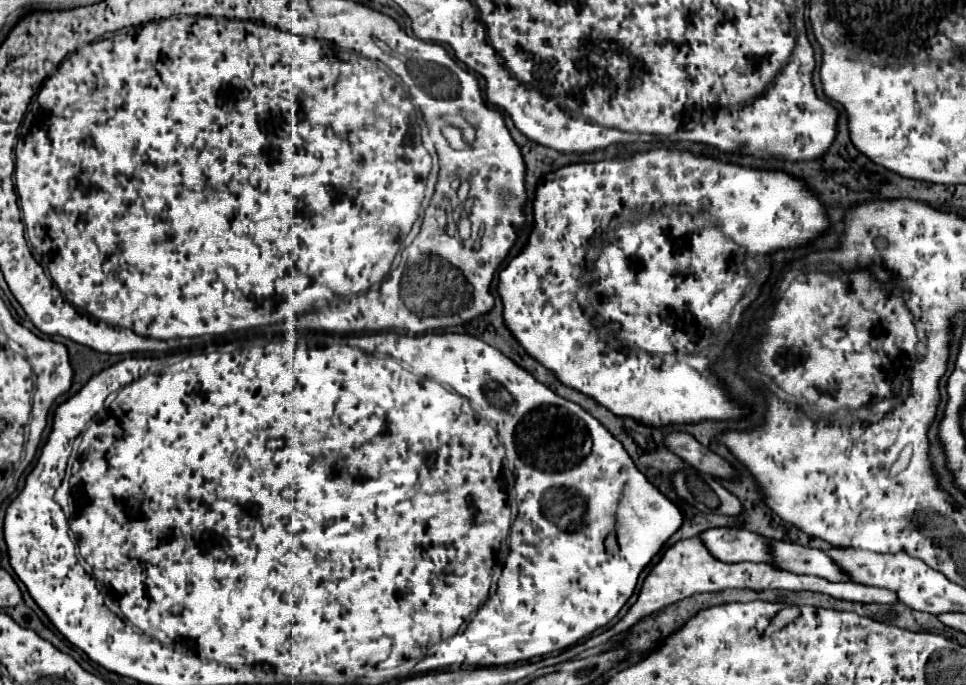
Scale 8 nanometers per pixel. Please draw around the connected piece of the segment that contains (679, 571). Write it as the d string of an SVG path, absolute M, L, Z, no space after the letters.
M692 537L692 539L682 539L682 541L676 541L674 545L670 545L666 551L664 551L664 555L660 557L660 561L652 567L652 571L648 573L648 577L644 579L644 583L642 583L642 589L640 589L640 595L638 595L638 601L628 609L628 613L624 615L624 619L620 619L614 626L605 630L600 635L592 636L586 639L585 641L579 642L575 644L575 649L568 650L577 650L577 655L582 651L597 647L601 644L606 643L608 640L617 636L618 633L622 633L622 631L626 631L630 625L634 625L638 619L642 619L642 617L646 617L646 615L650 615L650 613L654 613L654 611L658 611L658 609L662 609L662 607L666 607L666 605L670 605L670 603L676 603L676 601L680 601L680 599L684 599L684 597L690 597L690 595L696 595L696 593L716 593L716 591L724 591L724 589L754 589L754 591L762 591L762 589L788 589L788 591L818 591L818 593L826 593L826 595L830 595L830 597L836 597L836 599L844 599L844 601L860 601L860 603L898 603L896 601L896 597L892 597L892 593L888 593L888 589L872 589L872 587L868 587L868 585L856 585L856 583L832 583L832 581L828 581L828 579L822 579L822 577L812 577L812 575L798 575L798 573L788 573L788 571L784 571L784 569L774 569L772 565L768 565L768 563L748 563L748 561L744 561L744 563L722 563L722 561L716 561L710 553L708 553L708 549L704 549L704 545L700 545L700 539L698 537Z

